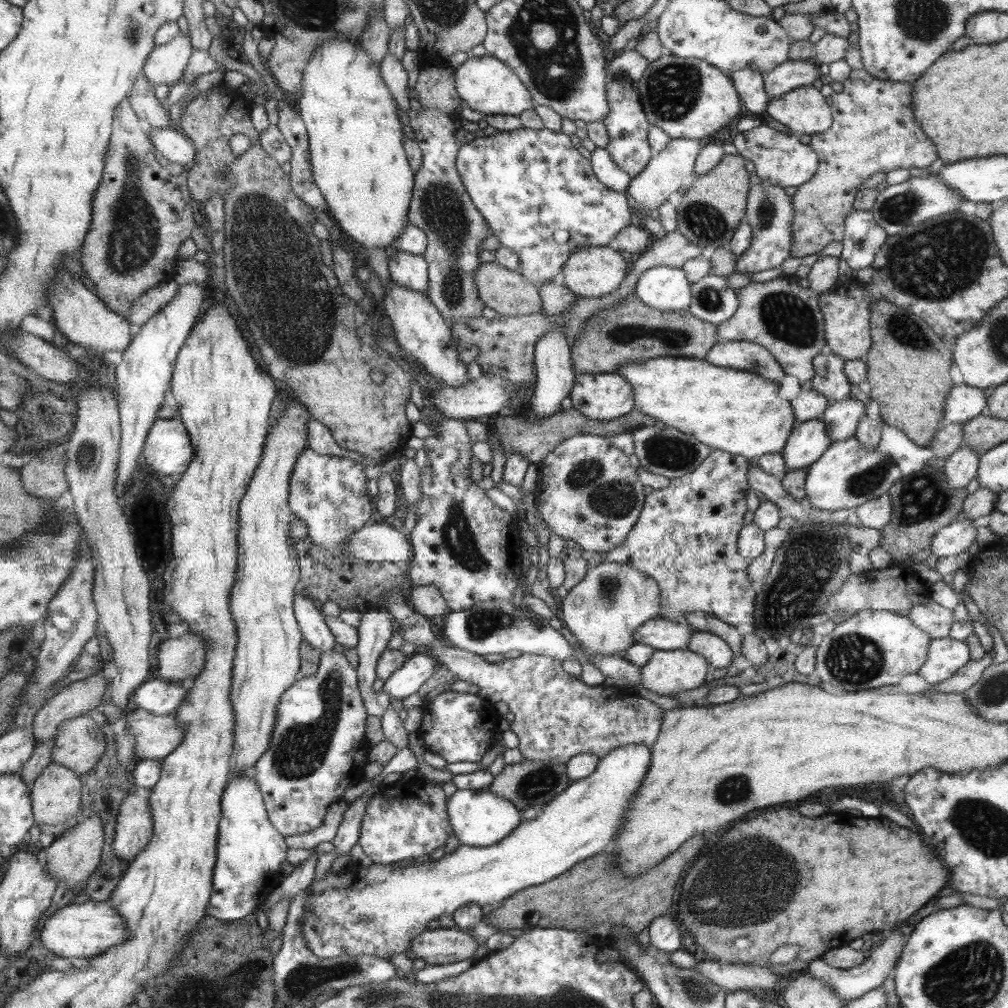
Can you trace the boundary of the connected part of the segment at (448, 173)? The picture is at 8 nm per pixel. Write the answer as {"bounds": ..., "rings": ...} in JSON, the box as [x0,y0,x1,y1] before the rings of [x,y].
{"bounds":[409,106,491,327],"rings":[[[421,106],[419,113],[409,109],[409,130],[422,152],[422,161],[416,171],[412,201],[409,203],[409,224],[421,229],[427,244],[422,257],[428,267],[426,295],[451,327],[453,322],[467,322],[479,318],[484,303],[480,301],[475,283],[475,270],[481,262],[477,253],[482,251],[481,240],[491,234],[483,215],[476,209],[455,167],[459,142],[455,141],[458,127],[455,116]]]}

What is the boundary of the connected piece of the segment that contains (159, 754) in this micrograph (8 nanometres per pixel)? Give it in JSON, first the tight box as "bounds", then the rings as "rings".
{"bounds":[124,708,184,762],"rings":[[[133,708],[124,720],[135,738],[135,762],[165,758],[183,740],[184,730],[173,713],[157,716],[143,708]]]}

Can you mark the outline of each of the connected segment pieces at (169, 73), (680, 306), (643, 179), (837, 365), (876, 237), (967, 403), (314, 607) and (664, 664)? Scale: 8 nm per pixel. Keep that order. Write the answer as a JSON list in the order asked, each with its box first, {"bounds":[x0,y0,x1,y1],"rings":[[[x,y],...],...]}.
[{"bounds":[142,31,192,88],"rings":[[[180,31],[170,41],[153,49],[145,61],[142,75],[152,83],[152,86],[165,84],[171,88],[183,78],[192,49],[189,37]]]},{"bounds":[634,266,691,310],"rings":[[[654,266],[641,273],[634,293],[645,306],[655,310],[686,310],[691,301],[691,287],[681,268]]]},{"bounds":[625,139,705,213],"rings":[[[669,139],[669,142],[660,150],[654,152],[648,164],[644,166],[644,170],[637,174],[636,177],[630,177],[628,187],[625,193],[635,205],[637,213],[645,210],[656,209],[662,202],[673,192],[677,192],[677,188],[681,186],[681,180],[691,175],[693,170],[693,160],[699,156],[701,147],[704,145],[705,140],[702,139]]]},{"bounds":[806,345,851,403],"rings":[[[825,345],[820,354],[813,358],[815,376],[806,387],[825,397],[829,403],[847,399],[851,385],[847,383],[847,378],[843,374],[843,362],[839,356],[829,351],[829,346]]]},{"bounds":[840,209,887,270],"rings":[[[852,209],[845,217],[840,256],[852,270],[865,268],[871,264],[887,237],[870,211]]]},{"bounds":[941,383,988,424],"rings":[[[962,383],[953,386],[953,391],[944,402],[941,424],[962,424],[985,413],[985,405],[988,404],[986,392]]]},{"bounds":[294,593,334,654],"rings":[[[297,593],[294,610],[305,641],[320,650],[320,654],[332,650],[334,636],[329,632],[318,604],[309,595]]]},{"bounds":[640,648,707,696],"rings":[[[688,648],[681,650],[660,650],[640,666],[640,686],[657,694],[670,696],[686,690],[693,690],[703,684],[707,659]]]}]

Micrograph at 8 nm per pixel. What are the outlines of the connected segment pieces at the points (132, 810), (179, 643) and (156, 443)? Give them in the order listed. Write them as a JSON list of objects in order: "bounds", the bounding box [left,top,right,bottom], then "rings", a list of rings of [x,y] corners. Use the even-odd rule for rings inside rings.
[{"bounds":[115,793,153,863],"rings":[[[136,793],[123,803],[116,829],[115,850],[117,856],[127,863],[133,863],[153,836],[152,808],[149,798],[140,798]]]},{"bounds":[155,632,204,681],"rings":[[[190,632],[183,638],[165,640],[157,650],[157,672],[155,676],[168,680],[179,681],[195,677],[204,666],[204,639],[199,634]]]},{"bounds":[144,415,193,476],"rings":[[[177,415],[168,419],[157,419],[153,422],[152,429],[149,430],[144,444],[144,456],[147,466],[157,473],[157,476],[171,474],[182,474],[189,466],[193,458],[191,441],[188,438],[188,431],[185,430],[184,423]]]}]

